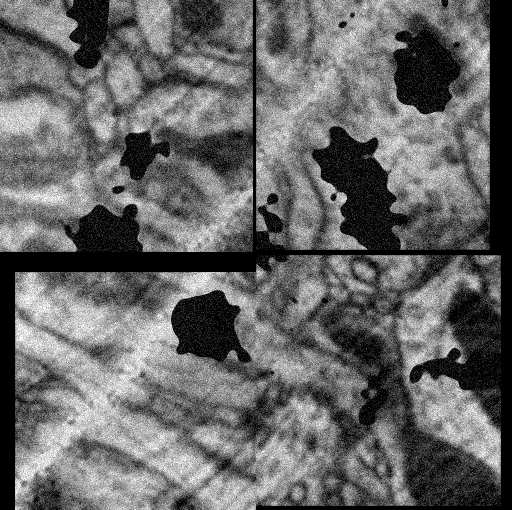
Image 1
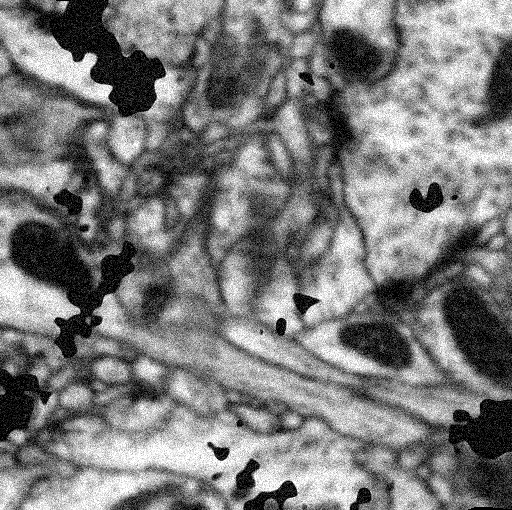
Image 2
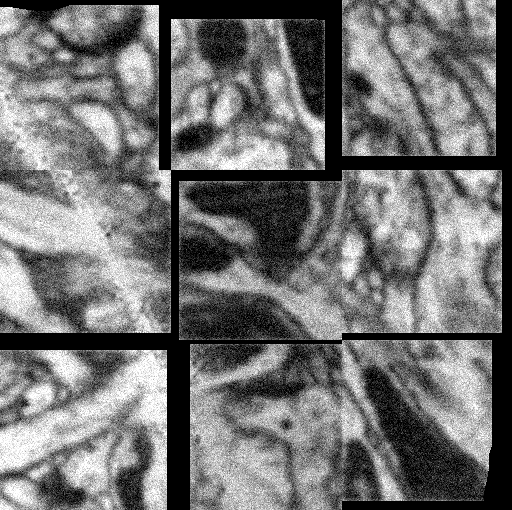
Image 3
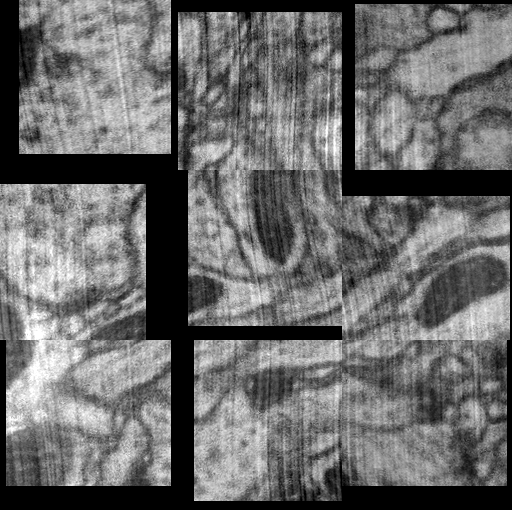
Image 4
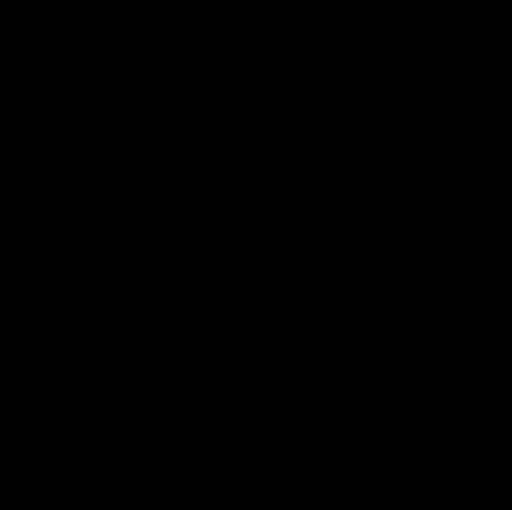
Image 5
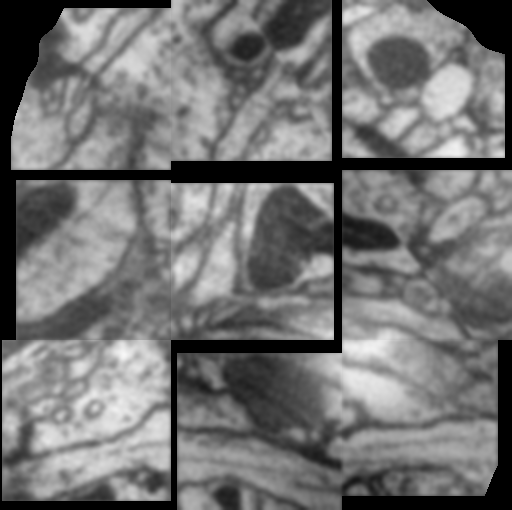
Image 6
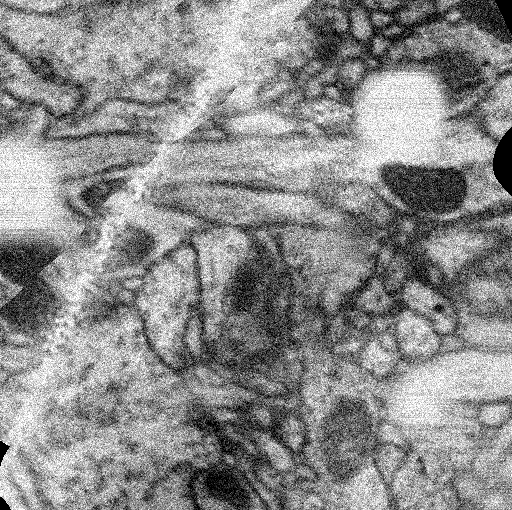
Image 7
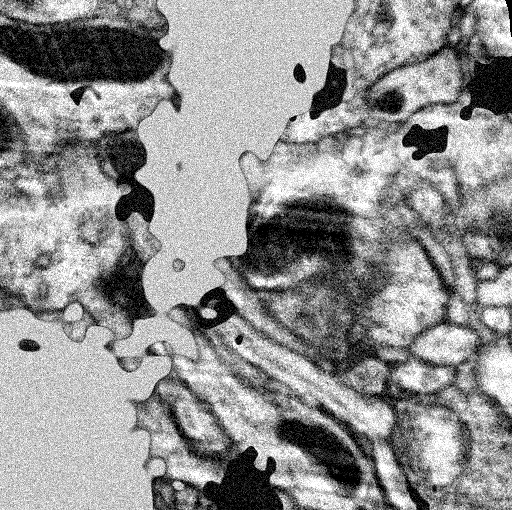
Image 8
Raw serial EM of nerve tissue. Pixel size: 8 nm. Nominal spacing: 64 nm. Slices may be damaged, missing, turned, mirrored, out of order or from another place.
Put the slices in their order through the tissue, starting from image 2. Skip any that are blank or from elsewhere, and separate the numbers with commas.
2, 7, 4, 8, 1, 6, 3

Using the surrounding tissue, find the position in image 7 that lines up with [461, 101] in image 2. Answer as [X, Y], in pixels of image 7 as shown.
[122, 497]

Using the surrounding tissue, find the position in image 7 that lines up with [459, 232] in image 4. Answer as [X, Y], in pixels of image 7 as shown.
[446, 238]

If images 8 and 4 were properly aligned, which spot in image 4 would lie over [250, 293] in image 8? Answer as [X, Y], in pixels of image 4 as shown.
[309, 262]

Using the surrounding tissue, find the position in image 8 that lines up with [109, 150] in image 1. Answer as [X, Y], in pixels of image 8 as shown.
[389, 376]

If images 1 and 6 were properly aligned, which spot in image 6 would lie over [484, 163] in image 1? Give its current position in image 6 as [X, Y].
[111, 34]

